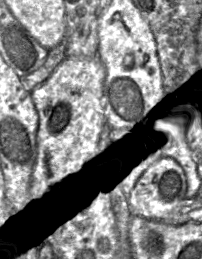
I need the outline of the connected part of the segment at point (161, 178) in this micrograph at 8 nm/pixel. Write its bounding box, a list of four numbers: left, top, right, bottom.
[125,159,186,221]

